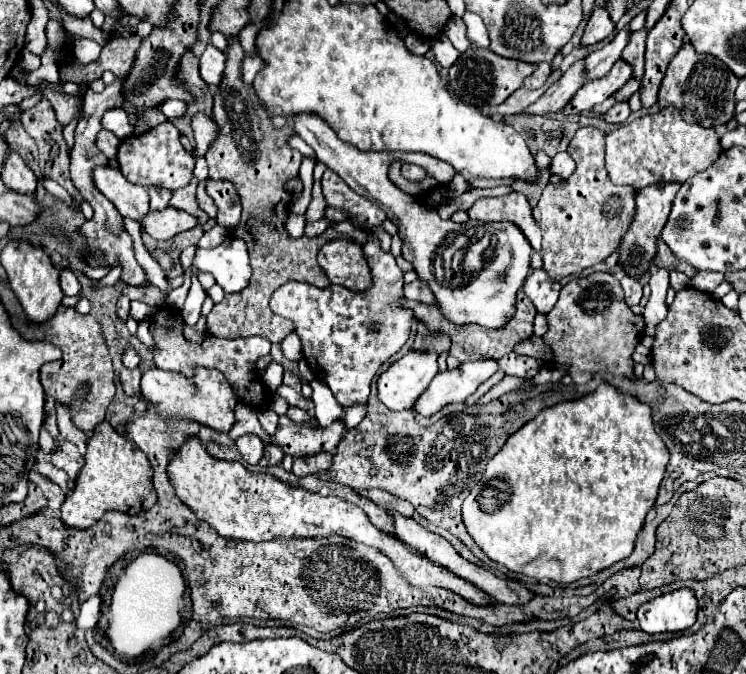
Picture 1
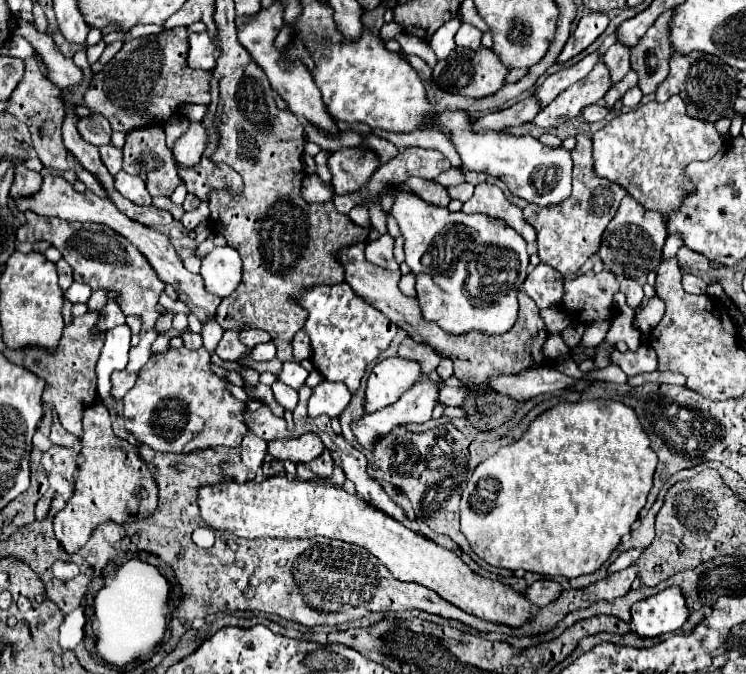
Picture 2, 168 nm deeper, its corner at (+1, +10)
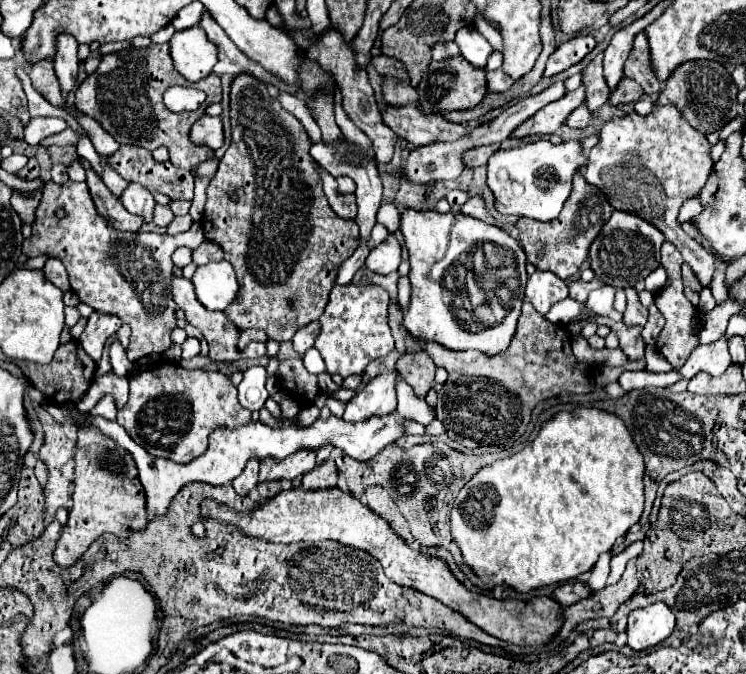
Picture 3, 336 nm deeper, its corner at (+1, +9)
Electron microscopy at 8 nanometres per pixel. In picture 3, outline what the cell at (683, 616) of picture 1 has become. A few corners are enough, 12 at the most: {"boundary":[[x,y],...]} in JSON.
{"boundary":[[665,602],[629,614],[627,644],[633,650],[657,646],[675,630]]}

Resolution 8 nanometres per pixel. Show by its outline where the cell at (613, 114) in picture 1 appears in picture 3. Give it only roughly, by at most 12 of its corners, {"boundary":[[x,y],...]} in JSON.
{"boundary":[[579,106],[567,118],[567,126],[585,128],[591,110]]}

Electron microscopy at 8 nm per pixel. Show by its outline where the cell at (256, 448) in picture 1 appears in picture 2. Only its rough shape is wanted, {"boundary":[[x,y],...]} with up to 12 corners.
{"boundary":[[249,431],[241,443],[241,461],[249,479],[263,465],[267,443]]}

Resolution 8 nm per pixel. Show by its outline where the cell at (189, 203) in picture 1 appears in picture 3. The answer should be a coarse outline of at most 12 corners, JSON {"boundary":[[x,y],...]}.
{"boundary":[[163,204],[155,206],[153,222],[157,226],[169,226],[173,212]]}

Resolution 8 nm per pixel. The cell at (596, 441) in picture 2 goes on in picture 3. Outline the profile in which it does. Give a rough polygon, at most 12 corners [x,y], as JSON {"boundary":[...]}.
{"boundary":[[597,408],[481,468],[451,536],[485,586],[591,570],[645,462]]}

